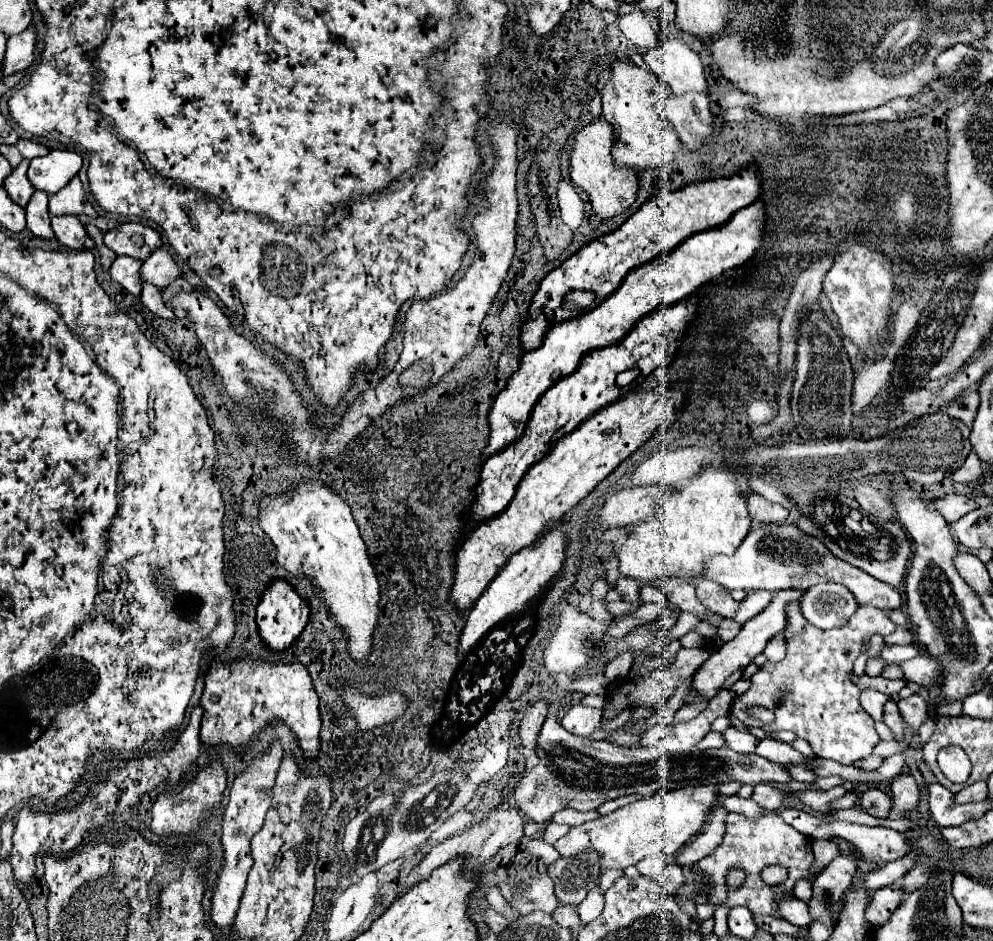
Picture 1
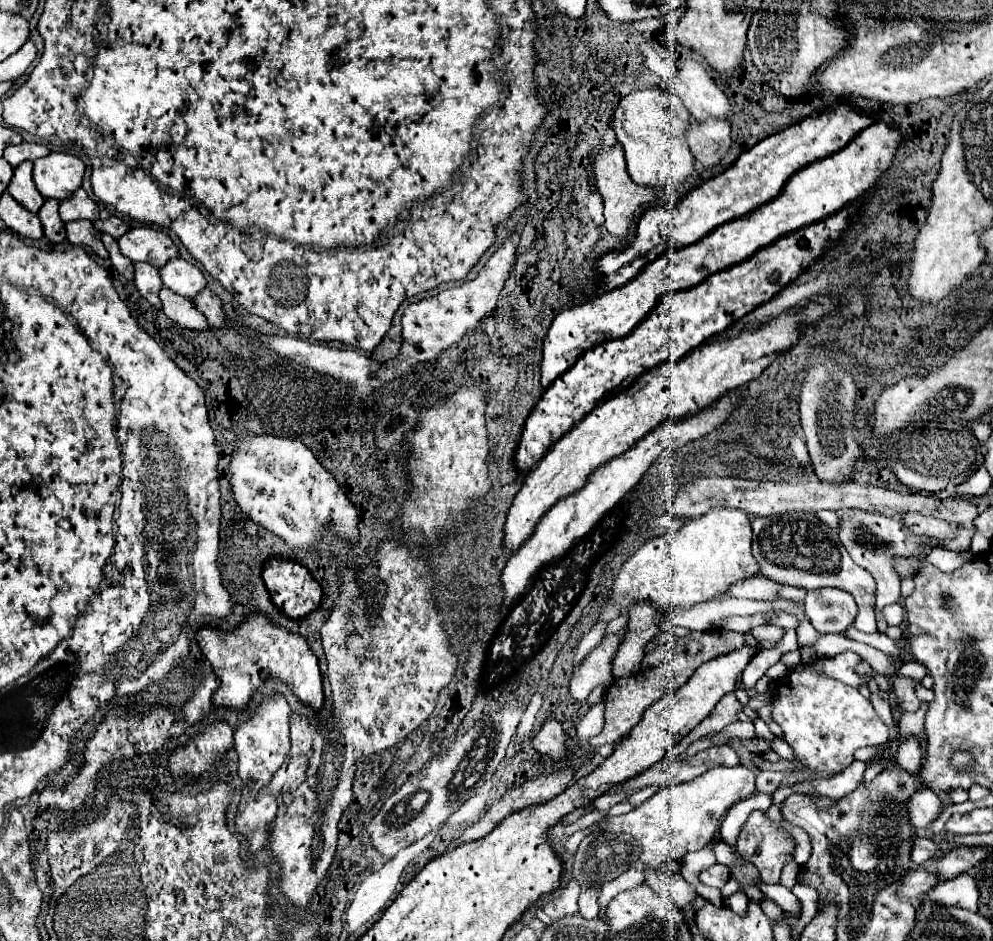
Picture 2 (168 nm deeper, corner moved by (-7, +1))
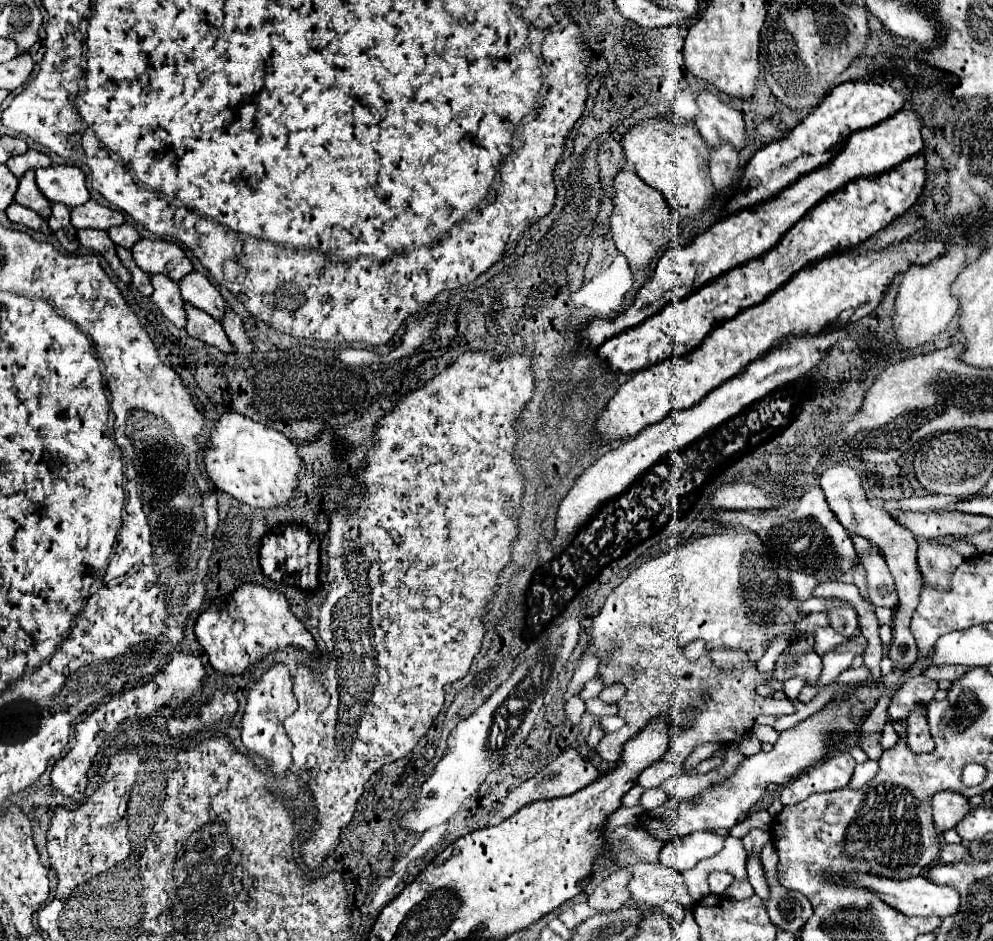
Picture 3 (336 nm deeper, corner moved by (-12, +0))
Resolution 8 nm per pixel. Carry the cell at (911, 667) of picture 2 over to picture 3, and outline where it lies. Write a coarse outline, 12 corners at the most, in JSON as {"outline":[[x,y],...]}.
{"outline":[[927,666],[923,676],[939,680],[957,680],[963,666]]}

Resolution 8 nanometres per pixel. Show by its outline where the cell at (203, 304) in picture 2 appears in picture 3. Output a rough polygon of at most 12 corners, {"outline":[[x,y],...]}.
{"outline":[[229,306],[221,324],[237,352],[249,356],[253,346]]}

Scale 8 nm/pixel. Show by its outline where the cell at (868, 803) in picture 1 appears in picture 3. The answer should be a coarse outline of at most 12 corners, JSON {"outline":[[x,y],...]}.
{"outline":[[957,792],[933,796],[937,832],[955,828],[969,812],[969,800]]}

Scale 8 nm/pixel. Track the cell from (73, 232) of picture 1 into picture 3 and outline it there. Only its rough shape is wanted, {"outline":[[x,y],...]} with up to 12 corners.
{"outline":[[77,230],[81,246],[99,252],[125,284],[129,272],[107,232]]}

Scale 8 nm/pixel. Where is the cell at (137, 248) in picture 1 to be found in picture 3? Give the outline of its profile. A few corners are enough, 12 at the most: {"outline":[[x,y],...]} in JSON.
{"outline":[[141,238],[131,254],[141,270],[179,282],[193,270],[169,240]]}

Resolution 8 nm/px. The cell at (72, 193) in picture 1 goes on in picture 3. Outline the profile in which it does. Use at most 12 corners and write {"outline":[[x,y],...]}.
{"outline":[[89,200],[71,208],[75,228],[107,230],[125,218]]}

